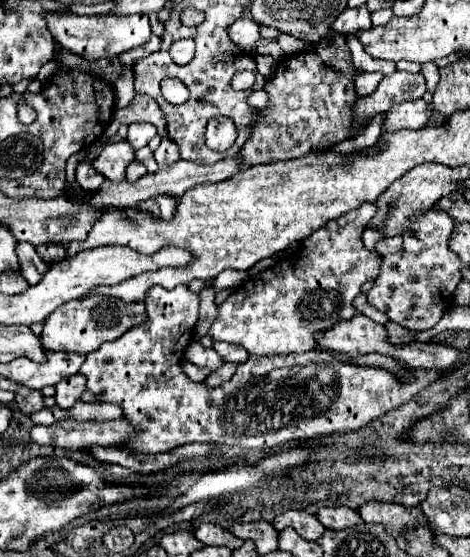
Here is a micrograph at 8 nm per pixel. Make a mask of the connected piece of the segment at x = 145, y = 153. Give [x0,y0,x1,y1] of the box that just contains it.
[136,147,158,173]

